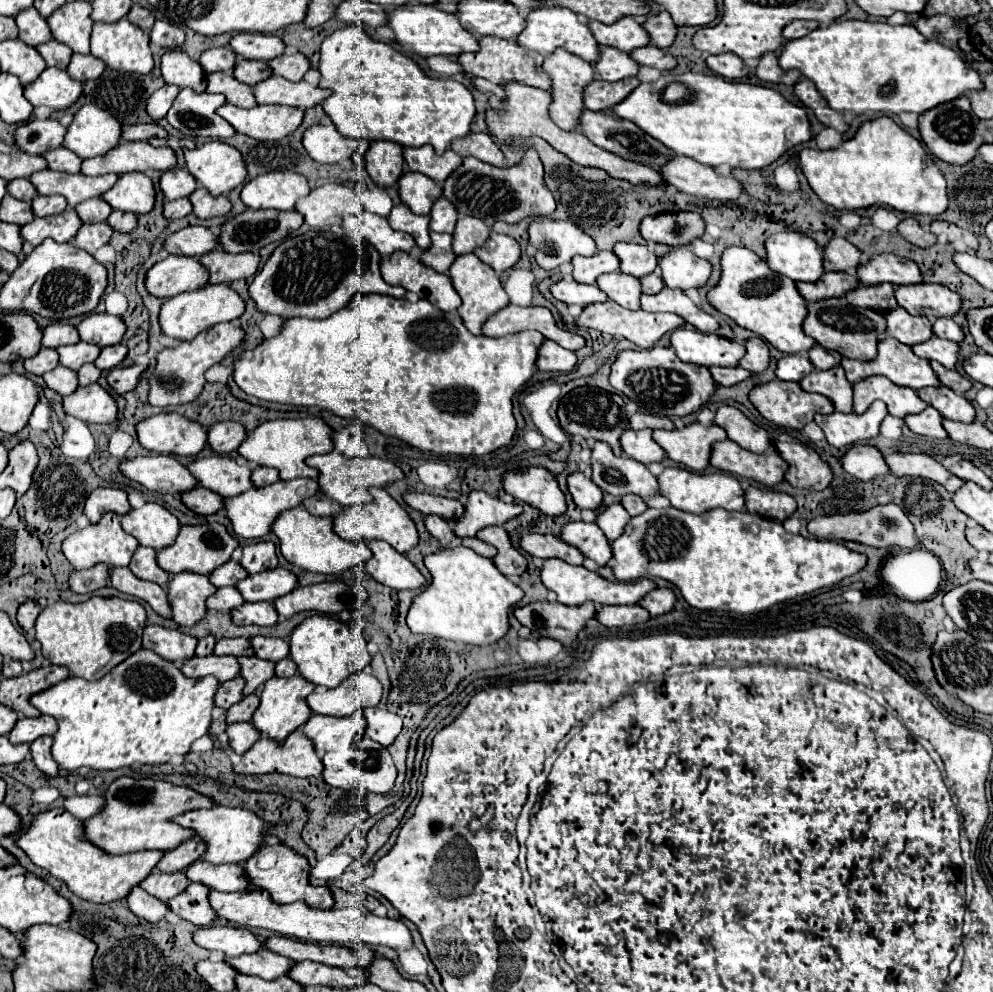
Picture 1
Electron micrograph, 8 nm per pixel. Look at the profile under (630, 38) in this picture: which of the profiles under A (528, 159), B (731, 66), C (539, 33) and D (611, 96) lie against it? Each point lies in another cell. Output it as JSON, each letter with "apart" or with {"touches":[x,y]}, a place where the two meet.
{"A":"apart","B":"apart","C":{"touches":[593,35]},"D":"apart"}

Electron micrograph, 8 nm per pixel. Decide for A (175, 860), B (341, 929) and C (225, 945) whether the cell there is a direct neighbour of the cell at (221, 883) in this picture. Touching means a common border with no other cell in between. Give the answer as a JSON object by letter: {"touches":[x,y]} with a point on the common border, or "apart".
{"A":{"touches":[191,864]},"B":{"touches":[229,891]},"C":"apart"}

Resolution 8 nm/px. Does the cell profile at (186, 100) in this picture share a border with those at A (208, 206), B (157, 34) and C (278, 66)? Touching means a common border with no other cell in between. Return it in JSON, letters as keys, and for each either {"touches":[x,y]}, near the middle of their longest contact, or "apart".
{"A":"apart","B":"apart","C":"apart"}

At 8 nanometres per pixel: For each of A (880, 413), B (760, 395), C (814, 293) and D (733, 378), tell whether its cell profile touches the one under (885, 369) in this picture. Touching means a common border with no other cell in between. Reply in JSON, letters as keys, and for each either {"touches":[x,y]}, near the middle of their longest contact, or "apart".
{"A":"apart","B":"apart","C":"apart","D":"apart"}

